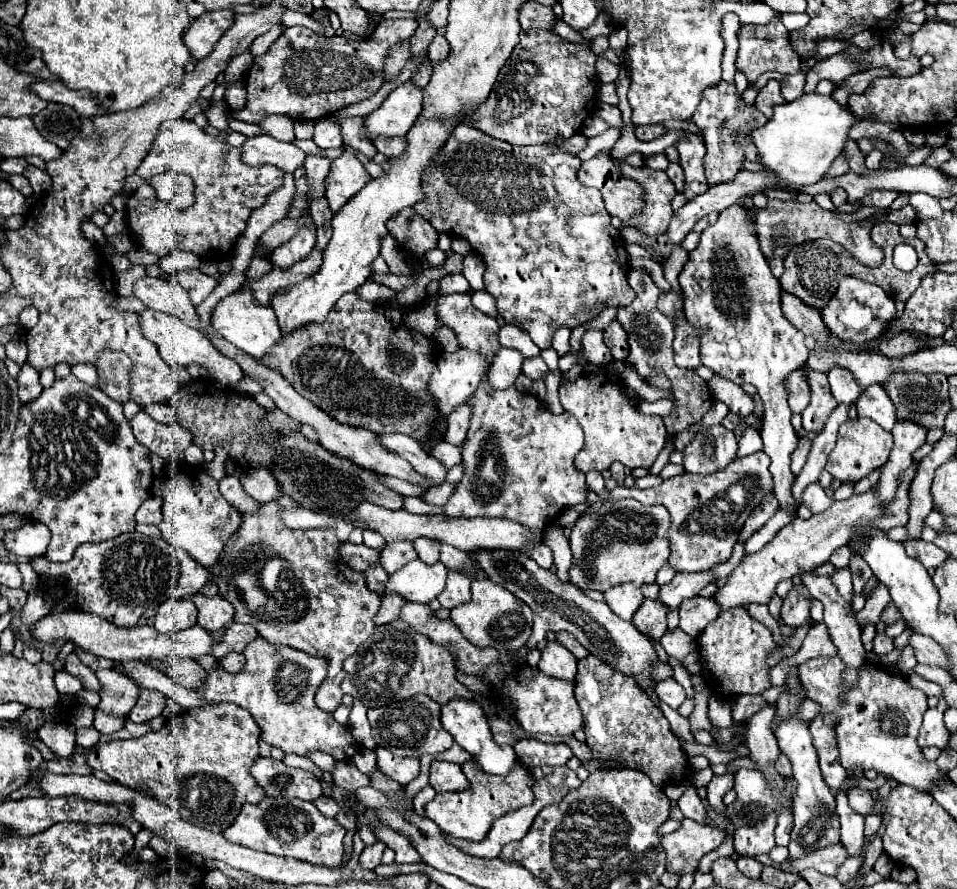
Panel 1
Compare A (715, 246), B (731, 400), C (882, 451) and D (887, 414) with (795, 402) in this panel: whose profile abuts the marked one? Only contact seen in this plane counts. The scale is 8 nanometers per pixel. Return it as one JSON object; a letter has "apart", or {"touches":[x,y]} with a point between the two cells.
{"A":{"touches":[785,390]},"B":"apart","C":"apart","D":"apart"}

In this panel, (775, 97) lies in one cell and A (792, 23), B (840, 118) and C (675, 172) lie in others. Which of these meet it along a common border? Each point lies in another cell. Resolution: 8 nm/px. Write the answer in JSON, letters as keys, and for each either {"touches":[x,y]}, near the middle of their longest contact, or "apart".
{"A":"apart","B":{"touches":[772,109]},"C":"apart"}

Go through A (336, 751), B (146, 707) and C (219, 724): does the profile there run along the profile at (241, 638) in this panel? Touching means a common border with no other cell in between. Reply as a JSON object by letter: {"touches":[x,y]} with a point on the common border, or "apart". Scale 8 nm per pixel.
{"A":{"touches":[249,642]},"B":"apart","C":"apart"}

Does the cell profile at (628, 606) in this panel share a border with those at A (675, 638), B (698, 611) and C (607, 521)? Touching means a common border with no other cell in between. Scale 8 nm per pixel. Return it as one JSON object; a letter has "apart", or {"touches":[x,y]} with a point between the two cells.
{"A":"apart","B":"apart","C":{"touches":[622,584]}}

